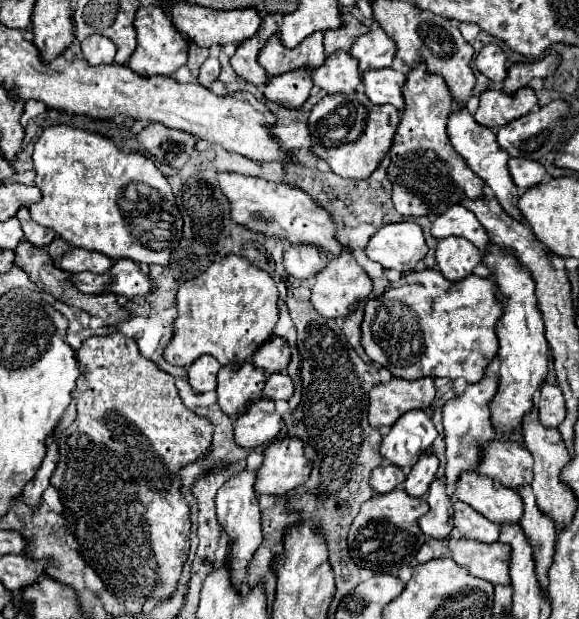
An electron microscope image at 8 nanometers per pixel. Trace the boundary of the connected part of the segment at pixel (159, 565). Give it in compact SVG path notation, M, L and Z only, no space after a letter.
M111 333L111 335L93 335L83 341L81 349L77 351L77 361L79 361L79 379L77 379L77 389L75 389L75 401L77 401L77 419L63 431L59 439L59 463L51 475L51 485L59 491L61 503L63 503L63 517L67 521L67 531L77 543L77 551L83 555L83 559L99 573L99 577L105 581L105 585L115 591L119 589L121 593L129 595L135 601L145 603L147 599L163 599L169 597L175 591L175 585L179 581L183 563L189 553L189 505L181 495L181 481L179 481L179 469L187 463L193 463L199 459L213 435L213 427L205 417L195 415L191 409L187 409L177 393L175 379L161 371L151 359L145 359L141 351L137 349L137 341L123 335L123 333Z

